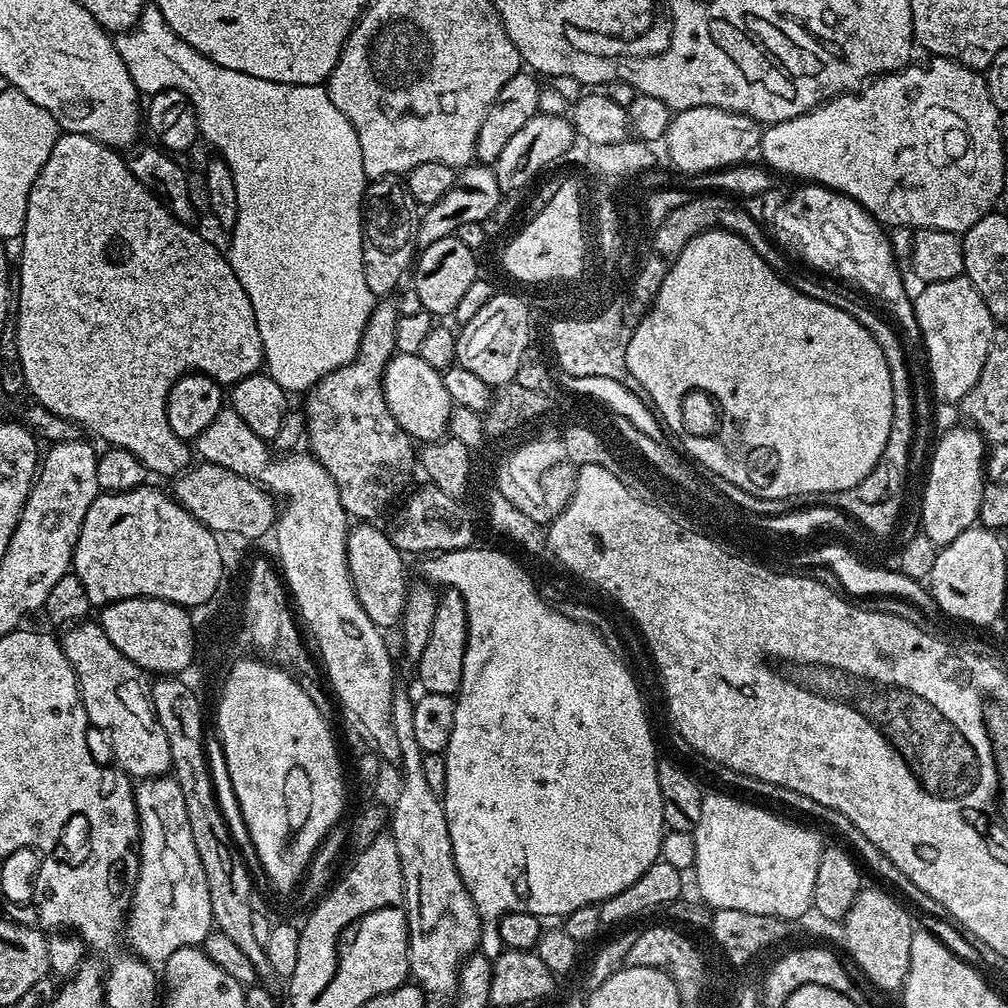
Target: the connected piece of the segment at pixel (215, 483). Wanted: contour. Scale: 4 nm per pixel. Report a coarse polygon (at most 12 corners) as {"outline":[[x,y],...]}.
{"outline":[[193,463],[174,499],[211,532],[269,535],[278,504],[226,466]]}

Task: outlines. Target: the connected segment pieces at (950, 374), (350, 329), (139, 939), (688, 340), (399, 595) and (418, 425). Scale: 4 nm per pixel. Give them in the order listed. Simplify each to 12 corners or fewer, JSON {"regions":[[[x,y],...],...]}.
{"regions":[[[965,275],[915,293],[930,391],[956,406],[998,325]],[[145,7],[115,37],[234,174],[266,374],[358,354],[366,177],[324,84],[218,66]],[[135,785],[129,949],[160,966],[214,931],[186,801]],[[699,233],[626,366],[713,477],[840,491],[892,383],[846,310]],[[372,522],[349,527],[354,594],[381,630],[404,619],[405,557]],[[397,352],[384,371],[394,422],[445,439],[454,405],[441,369]]]}

